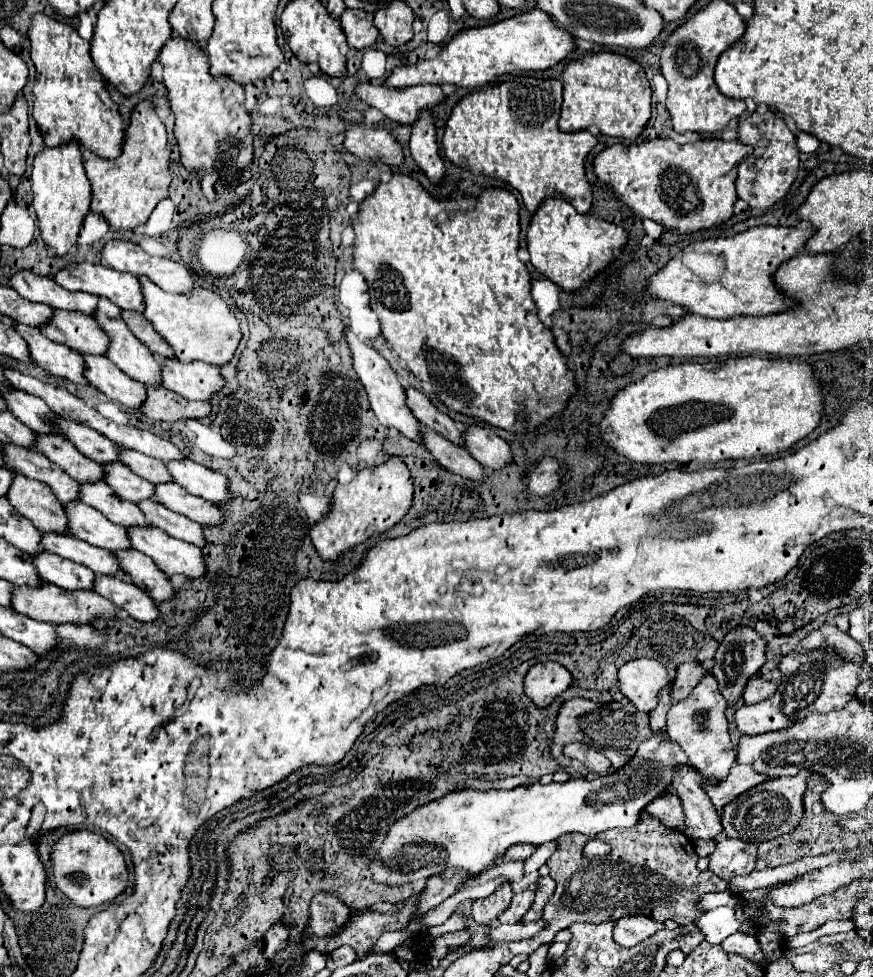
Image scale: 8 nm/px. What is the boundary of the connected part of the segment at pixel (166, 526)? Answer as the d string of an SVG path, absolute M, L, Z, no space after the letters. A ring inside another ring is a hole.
M140 500L138 508L144 512L146 522L168 532L172 538L196 544L202 548L204 544L204 534L202 534L202 526L178 512L168 510L166 506L162 506L160 502L154 500Z

